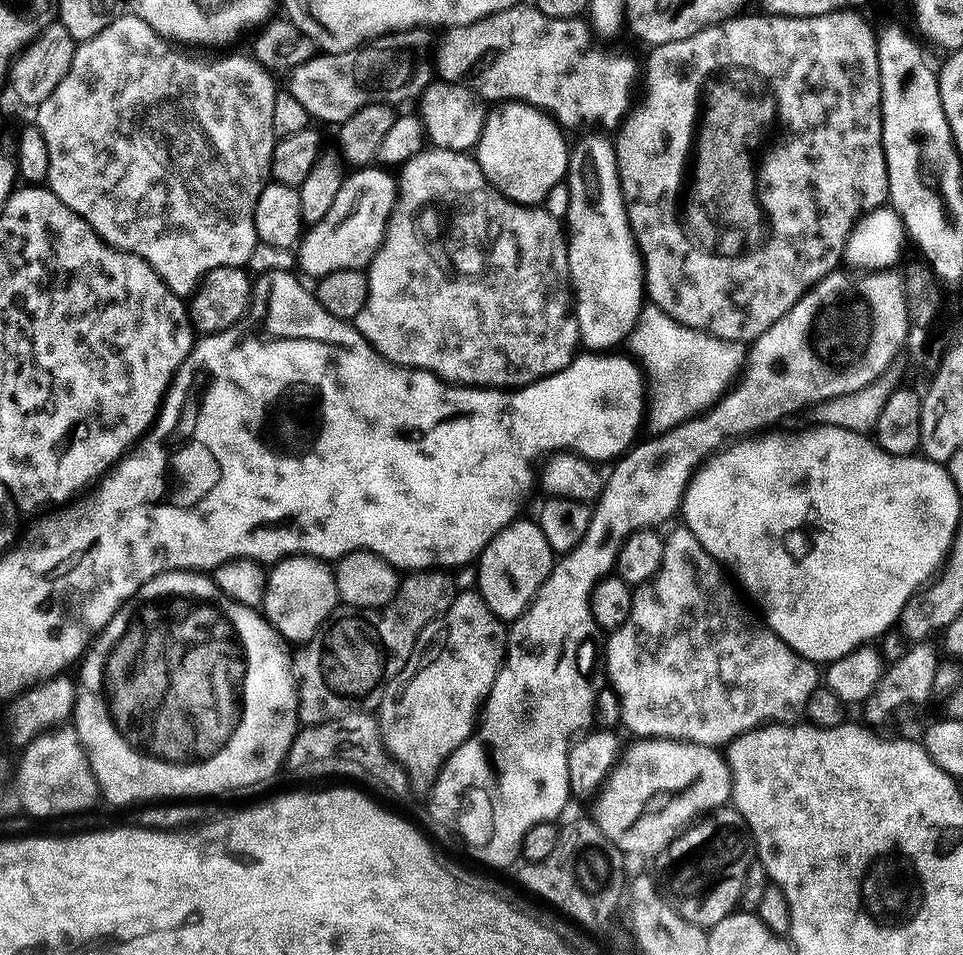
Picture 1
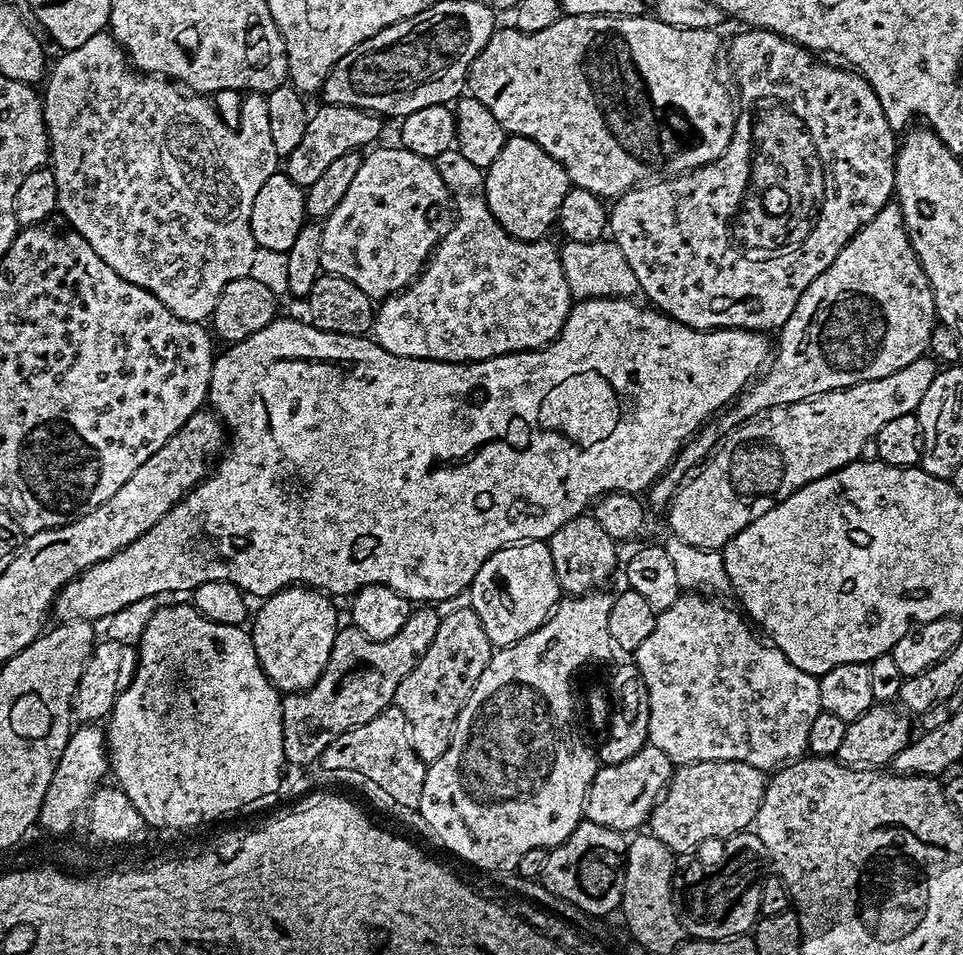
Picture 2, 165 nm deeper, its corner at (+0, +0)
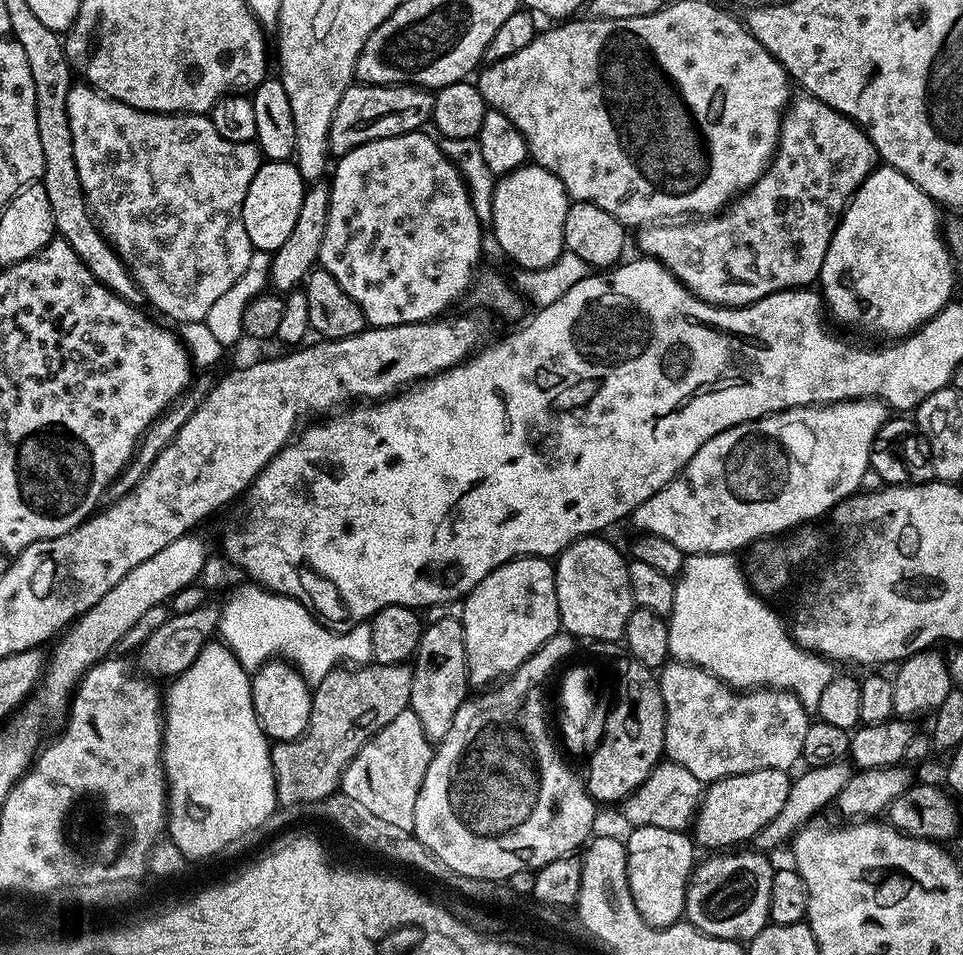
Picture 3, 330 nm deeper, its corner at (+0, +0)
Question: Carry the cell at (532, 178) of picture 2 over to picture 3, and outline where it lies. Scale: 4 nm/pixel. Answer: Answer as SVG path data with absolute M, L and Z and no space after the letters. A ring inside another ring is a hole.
M535 162L525 163L515 171L499 177L495 183L496 189L492 192L492 232L496 235L497 246L513 260L513 265L530 269L550 266L566 251L564 227L570 205L568 191L564 189L558 177Z

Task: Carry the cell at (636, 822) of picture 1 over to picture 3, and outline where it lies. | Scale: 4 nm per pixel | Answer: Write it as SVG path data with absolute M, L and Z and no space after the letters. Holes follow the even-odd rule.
M767 768L729 780L717 780L704 793L698 809L698 823L694 828L694 840L701 849L728 848L731 844L751 841L778 812L786 806L792 780L783 768Z

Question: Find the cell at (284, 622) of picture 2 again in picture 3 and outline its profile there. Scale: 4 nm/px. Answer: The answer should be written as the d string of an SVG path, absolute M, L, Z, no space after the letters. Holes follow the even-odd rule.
M272 658L251 677L254 714L265 736L272 742L291 742L300 739L308 729L312 713L313 689L304 681L301 669L280 658Z

